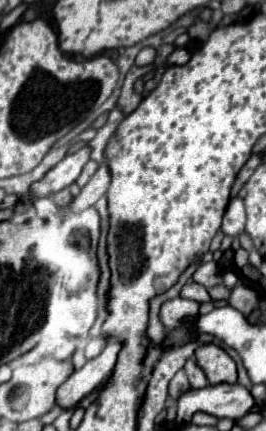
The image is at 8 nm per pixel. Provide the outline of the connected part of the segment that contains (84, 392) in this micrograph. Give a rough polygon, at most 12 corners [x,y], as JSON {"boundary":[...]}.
{"boundary":[[109,342],[57,390],[69,410],[113,372],[119,342]]}

